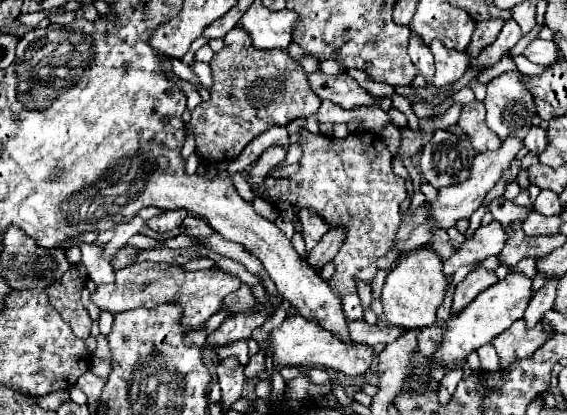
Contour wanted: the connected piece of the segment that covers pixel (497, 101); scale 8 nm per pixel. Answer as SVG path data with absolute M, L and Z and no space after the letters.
M517 69L507 71L507 73L495 77L493 81L489 81L485 107L487 107L487 125L499 139L505 139L509 135L519 137L519 139L527 137L531 121L537 115L535 101L531 97L531 91L525 85L525 75L521 71L517 71Z

